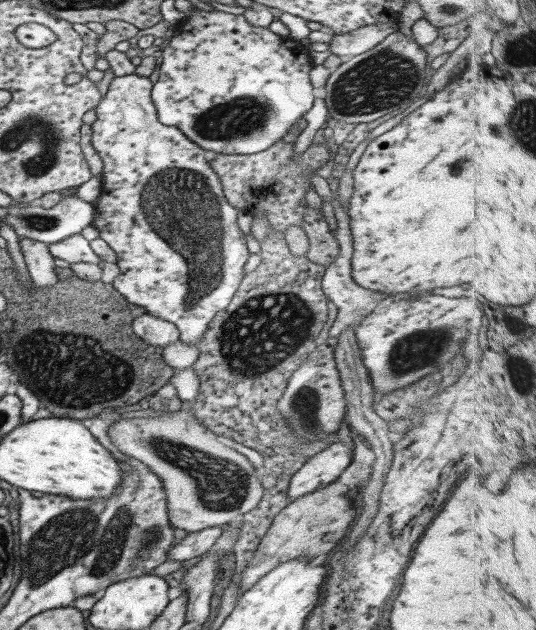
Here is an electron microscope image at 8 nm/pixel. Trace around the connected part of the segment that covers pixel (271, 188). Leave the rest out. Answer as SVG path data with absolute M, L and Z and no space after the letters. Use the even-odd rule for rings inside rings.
M274 141L267 149L249 155L225 155L212 153L207 157L209 167L221 184L227 204L249 215L263 215L270 229L284 231L292 225L301 226L306 210L305 191L309 189L311 175L317 167L329 164L326 146L310 143L303 153L293 159L293 142Z

